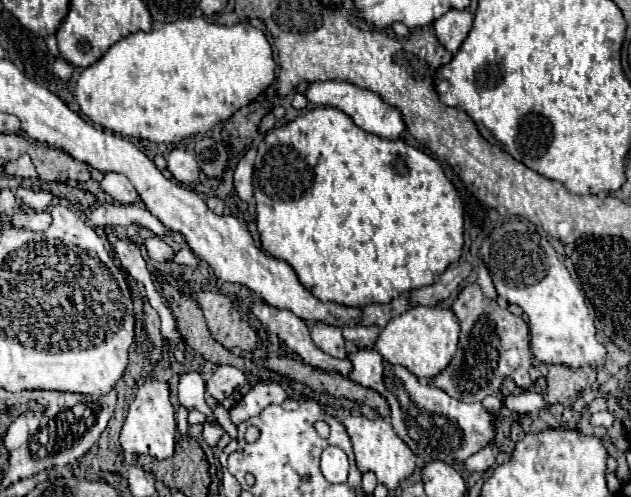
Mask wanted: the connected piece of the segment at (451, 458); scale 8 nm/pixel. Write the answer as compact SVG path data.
M357 350L349 354L349 358L353 362L353 372L349 378L379 392L387 400L393 430L425 464L431 460L443 460L447 464L463 462L495 440L493 416L481 406L481 402L465 404L439 388L423 386L407 368L385 362L377 350Z

